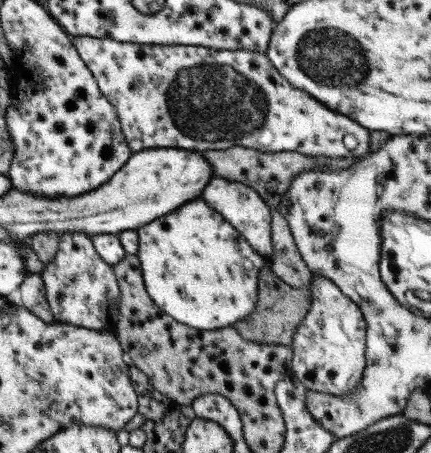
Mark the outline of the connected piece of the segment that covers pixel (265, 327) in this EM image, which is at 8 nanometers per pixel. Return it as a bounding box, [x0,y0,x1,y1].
[231,265,310,347]

